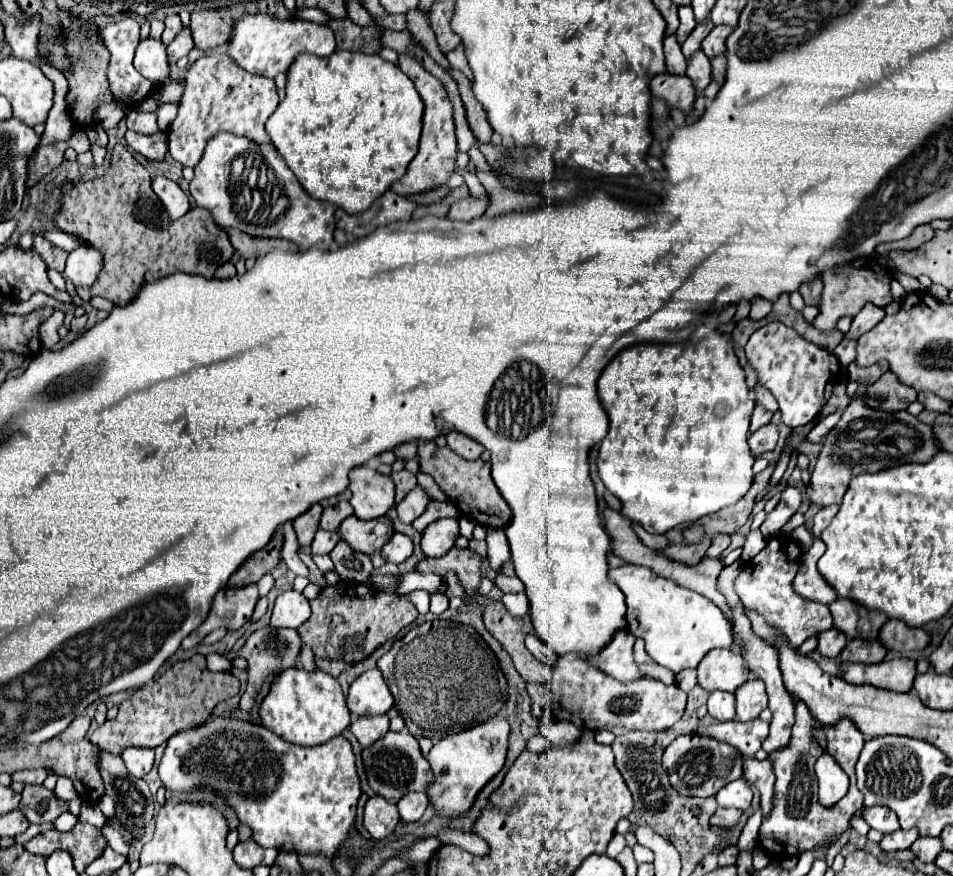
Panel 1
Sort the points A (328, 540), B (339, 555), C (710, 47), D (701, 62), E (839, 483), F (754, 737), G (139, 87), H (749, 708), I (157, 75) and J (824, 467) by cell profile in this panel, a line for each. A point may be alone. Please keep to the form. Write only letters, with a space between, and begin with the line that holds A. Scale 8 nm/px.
A
B
C
D
E J
F
G
H
I

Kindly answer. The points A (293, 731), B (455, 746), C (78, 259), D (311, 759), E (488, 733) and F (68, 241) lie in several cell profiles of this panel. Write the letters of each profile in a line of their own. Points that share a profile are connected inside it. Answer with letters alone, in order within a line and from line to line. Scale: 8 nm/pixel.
A
B E
C
D
F

